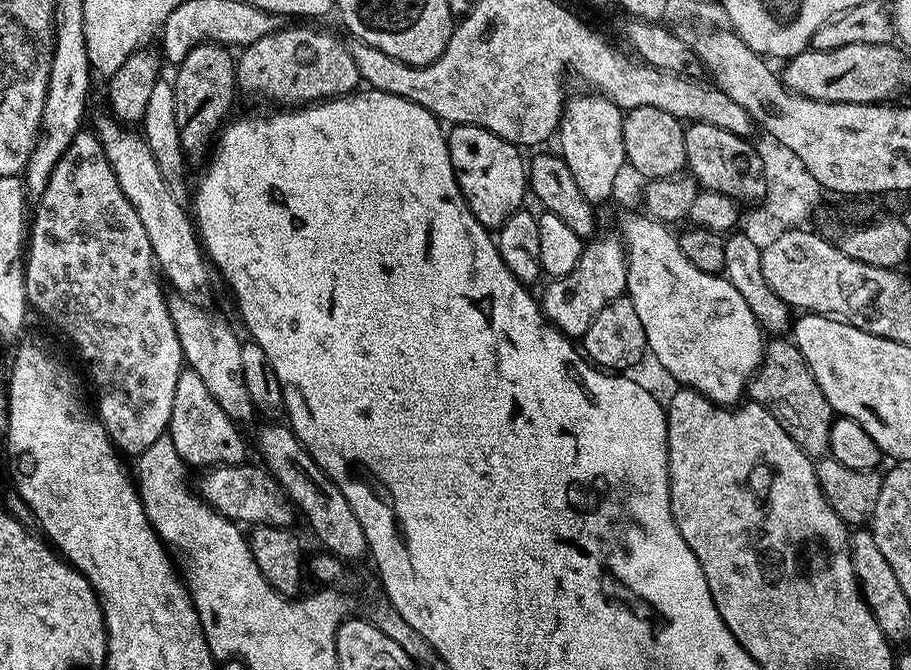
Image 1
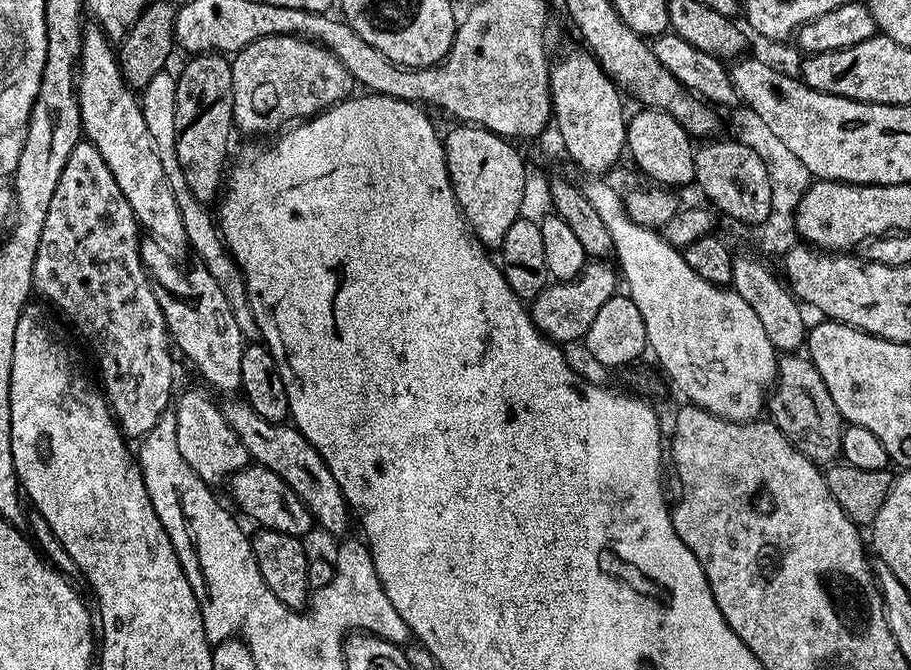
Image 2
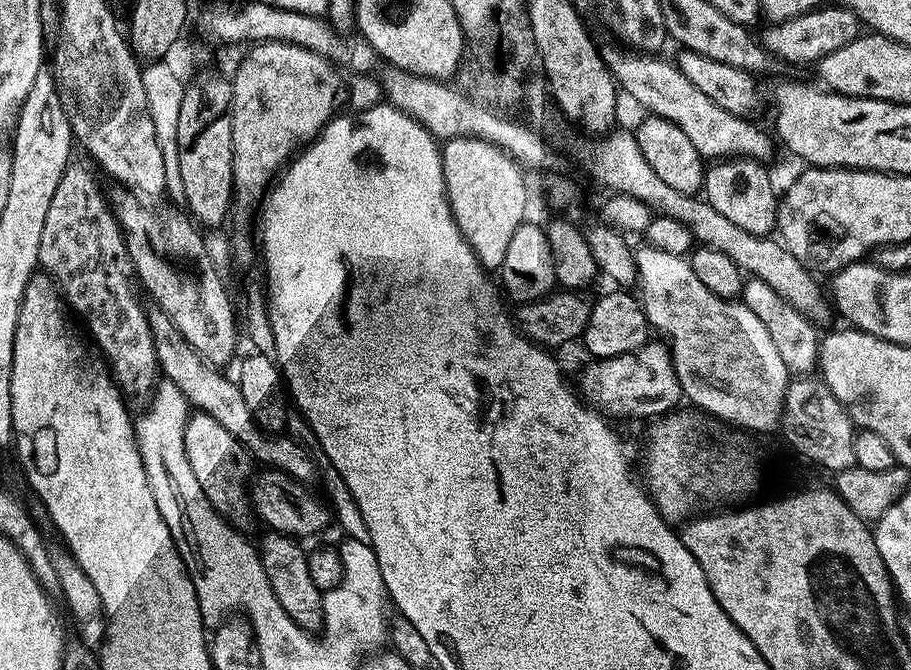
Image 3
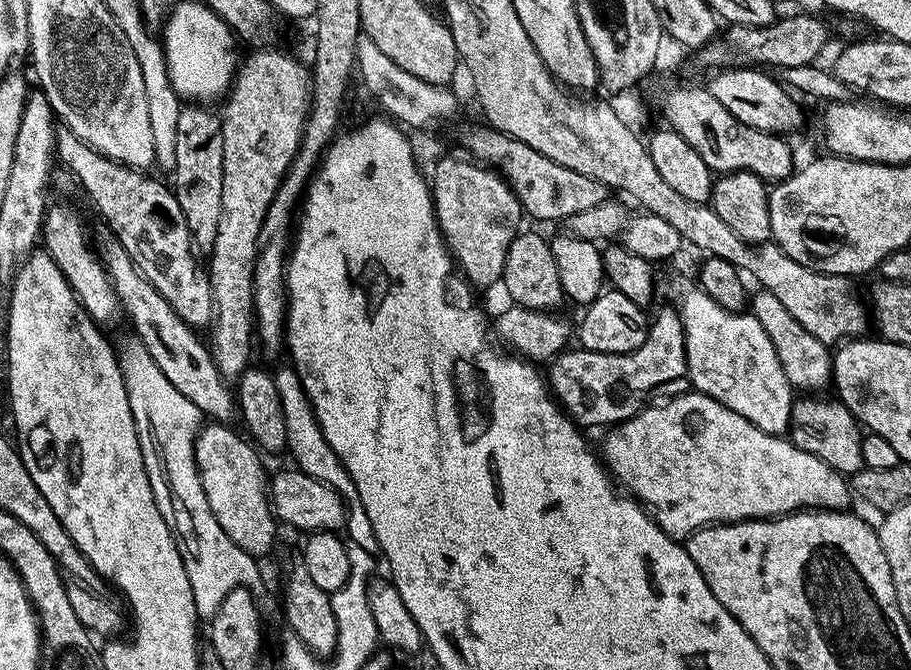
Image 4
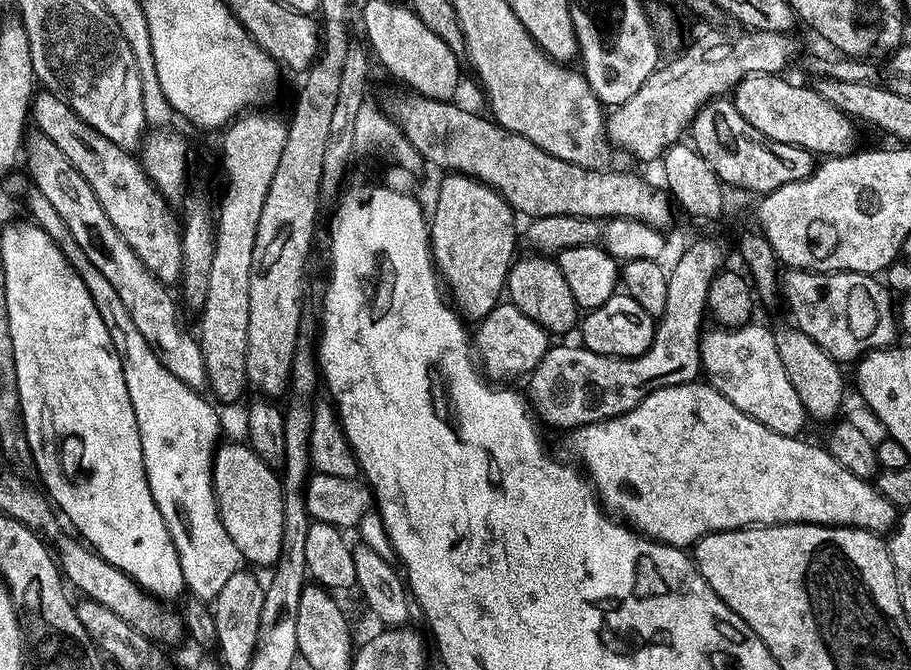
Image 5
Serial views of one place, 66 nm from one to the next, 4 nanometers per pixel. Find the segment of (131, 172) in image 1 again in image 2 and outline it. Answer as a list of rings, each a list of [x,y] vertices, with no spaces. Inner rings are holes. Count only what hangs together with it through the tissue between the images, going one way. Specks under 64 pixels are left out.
[[[91,27],[84,28],[76,77],[76,97],[83,135],[94,146],[98,146],[98,154],[102,154],[106,166],[110,166],[110,174],[114,174],[118,190],[122,190],[126,202],[130,202],[134,210],[136,223],[151,240],[162,246],[162,250],[166,250],[171,256],[183,257],[184,250],[186,252],[189,247],[186,230],[183,229],[182,216],[163,173],[154,139],[146,126],[141,101],[124,81],[113,41],[103,28]]]

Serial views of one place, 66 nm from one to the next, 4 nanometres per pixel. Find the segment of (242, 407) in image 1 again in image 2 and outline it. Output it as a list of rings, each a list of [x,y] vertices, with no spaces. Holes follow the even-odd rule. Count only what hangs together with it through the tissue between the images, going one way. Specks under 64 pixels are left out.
[[[150,238],[141,239],[140,257],[144,263],[144,269],[148,271],[148,278],[152,281],[152,289],[164,315],[168,335],[178,349],[179,355],[181,352],[204,375],[209,389],[217,388],[220,392],[232,392],[228,394],[239,393],[242,382],[242,354],[246,347],[246,341],[242,331],[238,330],[237,323],[234,322],[233,311],[230,310],[230,305],[226,302],[221,287],[203,266],[195,266],[196,268],[190,269],[189,272],[180,268],[181,261],[177,257],[171,256],[166,250],[162,250],[162,246],[158,246],[158,242],[154,242]]]

